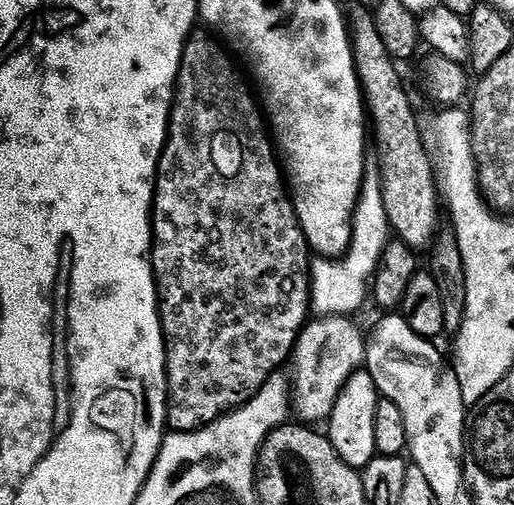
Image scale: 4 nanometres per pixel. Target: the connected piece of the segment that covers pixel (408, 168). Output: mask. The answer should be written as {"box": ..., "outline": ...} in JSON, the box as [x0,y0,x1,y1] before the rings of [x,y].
{"box":[353,19,441,250],"outline":[[[370,19],[367,20],[359,20],[356,24],[353,24],[353,51],[355,54],[355,73],[359,75],[359,86],[363,93],[363,98],[365,101],[366,111],[369,113],[369,120],[375,123],[375,144],[379,147],[379,160],[383,163],[383,168],[381,167],[381,179],[383,181],[383,201],[385,202],[385,214],[387,215],[387,223],[389,225],[390,231],[392,233],[395,232],[400,241],[402,243],[408,244],[410,248],[413,250],[420,250],[419,248],[426,249],[428,245],[432,243],[436,239],[435,236],[435,226],[439,222],[439,212],[441,216],[441,200],[437,195],[437,181],[435,178],[435,170],[431,162],[431,157],[428,153],[427,147],[425,145],[425,136],[421,131],[419,132],[419,124],[415,118],[414,112],[411,110],[411,100],[407,97],[407,92],[403,89],[403,80],[399,77],[399,72],[395,69],[396,61],[393,59],[393,56],[387,52],[386,46],[383,45],[381,37],[375,31],[374,27],[372,27],[372,21]]]}

